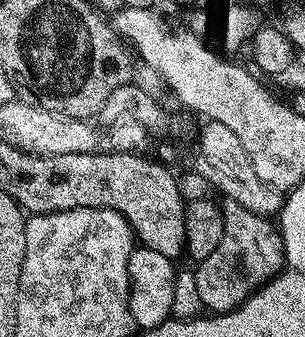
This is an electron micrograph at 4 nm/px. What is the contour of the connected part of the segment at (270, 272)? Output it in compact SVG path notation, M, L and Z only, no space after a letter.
M228 199L223 204L223 215L225 225L222 237L219 238L219 246L215 246L215 250L211 250L211 254L207 254L207 258L200 261L195 268L201 307L213 314L229 312L232 308L242 304L265 281L272 280L285 267L285 247L281 241L278 225L272 219L259 214L251 214L251 210L244 209L238 202Z

